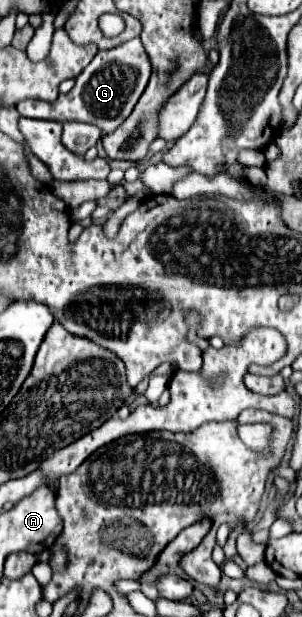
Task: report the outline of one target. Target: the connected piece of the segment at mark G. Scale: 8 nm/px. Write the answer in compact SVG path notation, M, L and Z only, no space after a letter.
M140 39L126 41L114 49L108 51L98 51L94 59L88 63L88 67L82 69L80 77L76 77L76 85L68 95L60 95L56 101L48 103L44 101L42 105L38 99L26 99L16 105L18 113L23 117L34 119L50 119L50 121L78 121L78 123L88 123L96 125L102 135L116 131L122 121L132 113L134 105L138 103L140 95L144 93L148 79L150 79L150 61L148 55L140 43Z

